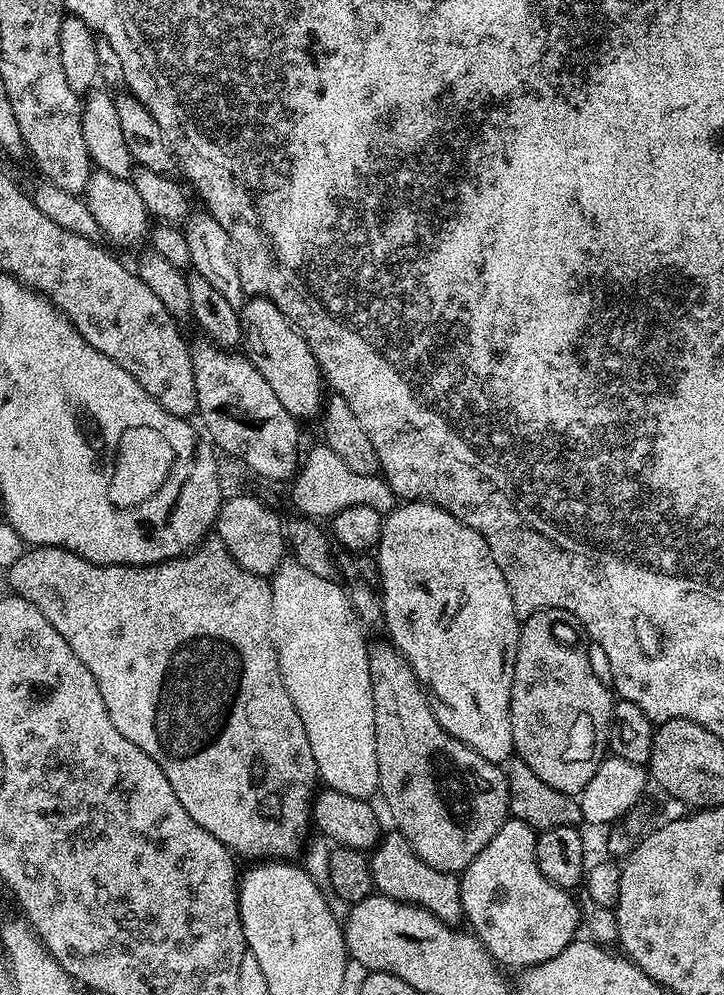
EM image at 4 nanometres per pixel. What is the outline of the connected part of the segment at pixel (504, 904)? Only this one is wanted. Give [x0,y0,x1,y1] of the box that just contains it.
[459,818,582,970]

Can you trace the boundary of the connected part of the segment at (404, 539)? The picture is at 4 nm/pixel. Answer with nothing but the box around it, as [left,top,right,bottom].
[374,500,522,765]

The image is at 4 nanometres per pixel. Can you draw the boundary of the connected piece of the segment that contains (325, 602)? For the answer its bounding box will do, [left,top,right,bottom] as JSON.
[272,558,380,800]

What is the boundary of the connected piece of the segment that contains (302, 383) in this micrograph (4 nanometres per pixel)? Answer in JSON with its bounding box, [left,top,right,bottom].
[239,296,326,422]

